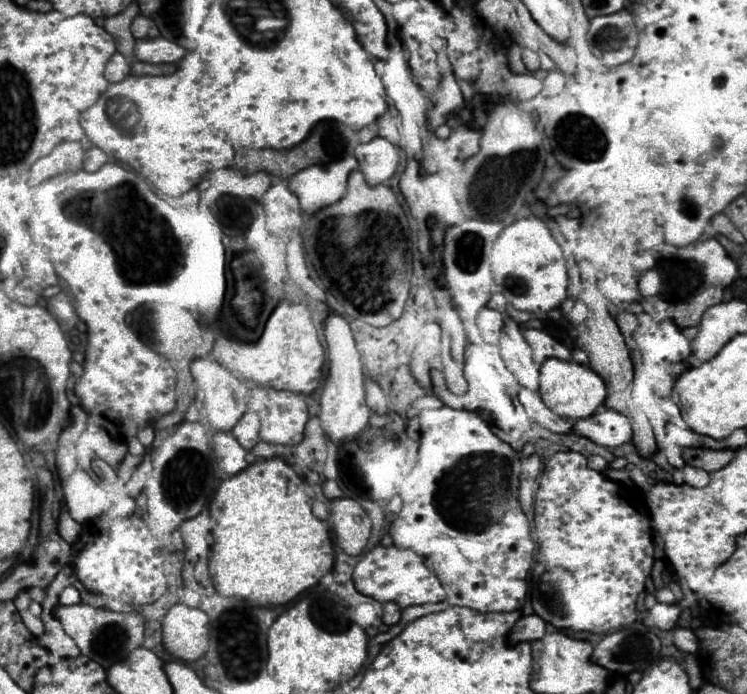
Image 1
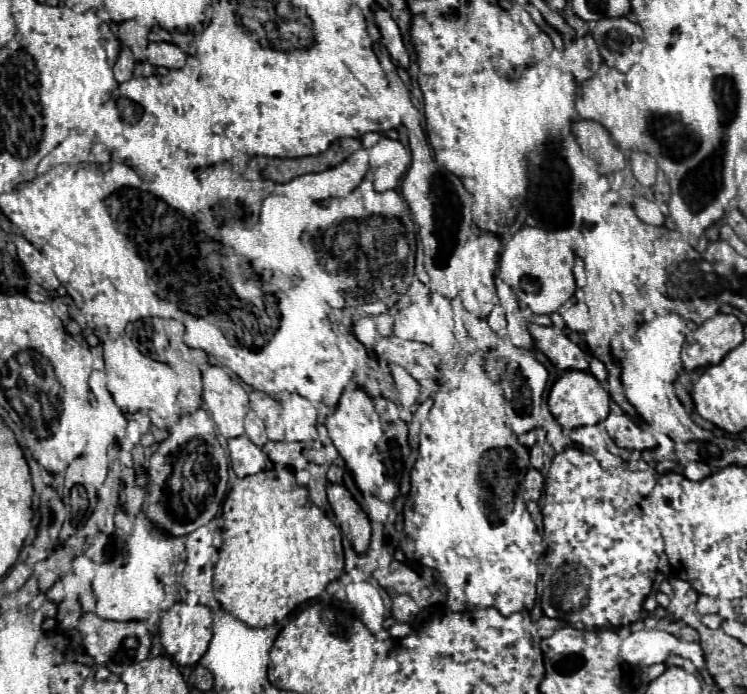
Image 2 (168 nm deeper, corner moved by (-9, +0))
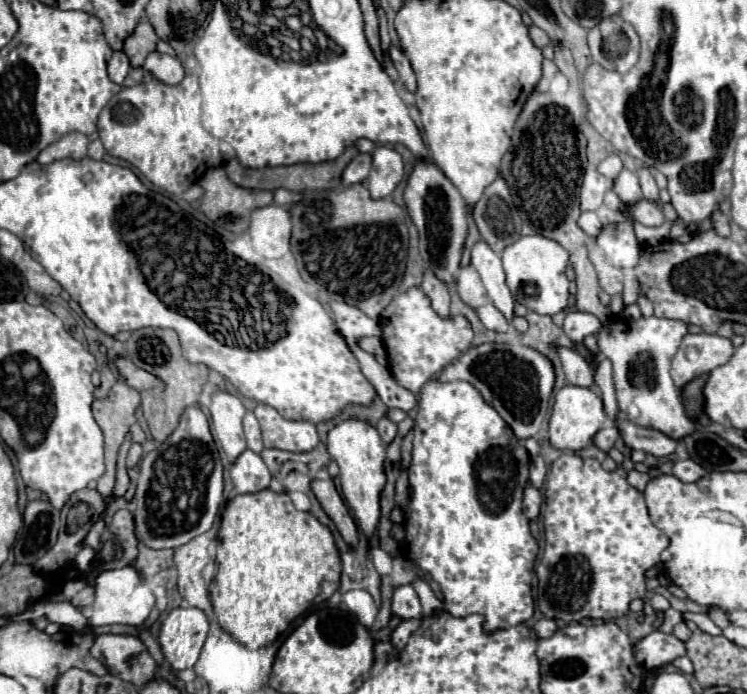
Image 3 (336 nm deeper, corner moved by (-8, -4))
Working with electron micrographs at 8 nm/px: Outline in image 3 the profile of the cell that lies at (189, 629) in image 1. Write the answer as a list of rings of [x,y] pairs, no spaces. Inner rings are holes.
[[[177,607],[161,623],[159,645],[164,659],[175,671],[193,667],[209,633],[205,613],[196,607]]]

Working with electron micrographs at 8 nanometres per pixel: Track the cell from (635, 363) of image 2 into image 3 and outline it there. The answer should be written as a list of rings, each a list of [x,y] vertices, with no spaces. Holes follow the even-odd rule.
[[[569,311],[563,325],[565,335],[579,343],[585,335],[593,333],[599,339],[599,349],[613,363],[613,381],[617,389],[619,407],[629,415],[629,421],[641,427],[657,429],[675,441],[691,435],[695,431],[693,421],[687,419],[679,389],[675,387],[669,369],[671,359],[675,357],[681,339],[687,335],[687,323],[675,319],[659,319],[659,317],[639,317],[639,319],[617,319],[613,317],[607,327],[591,313]]]

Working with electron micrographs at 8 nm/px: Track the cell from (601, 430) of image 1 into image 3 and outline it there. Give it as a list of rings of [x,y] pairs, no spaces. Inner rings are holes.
[[[617,421],[617,427],[629,449],[641,449],[655,457],[665,457],[665,455],[671,455],[677,447],[677,441],[669,439],[661,431],[639,427],[631,421]]]

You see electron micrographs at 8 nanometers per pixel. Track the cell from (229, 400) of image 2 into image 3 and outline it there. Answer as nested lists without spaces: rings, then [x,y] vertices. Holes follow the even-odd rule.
[[[217,389],[211,393],[209,411],[215,433],[223,445],[223,451],[227,453],[229,461],[233,461],[237,455],[245,451],[245,435],[241,421],[247,409],[239,397]]]

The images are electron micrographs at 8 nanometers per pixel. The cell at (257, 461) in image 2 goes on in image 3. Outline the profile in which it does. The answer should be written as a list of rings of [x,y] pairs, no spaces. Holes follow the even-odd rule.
[[[245,449],[237,461],[231,463],[229,467],[233,485],[237,487],[239,493],[255,493],[261,491],[265,487],[269,487],[271,481],[271,473],[267,469],[267,465],[263,463],[261,455],[253,453],[251,449]]]

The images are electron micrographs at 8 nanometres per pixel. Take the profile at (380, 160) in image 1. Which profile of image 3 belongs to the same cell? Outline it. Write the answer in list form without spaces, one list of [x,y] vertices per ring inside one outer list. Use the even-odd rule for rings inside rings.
[[[375,147],[373,155],[373,167],[367,177],[369,193],[373,199],[383,199],[393,193],[397,183],[403,179],[403,159],[395,149],[389,147]]]

